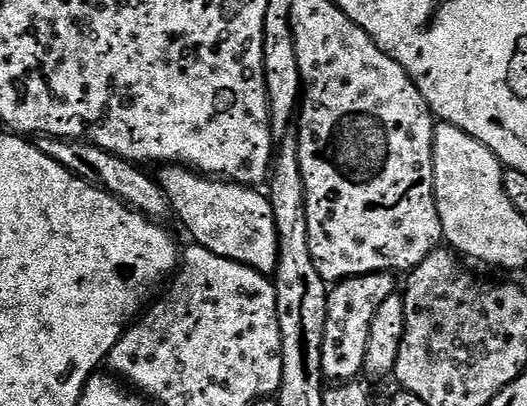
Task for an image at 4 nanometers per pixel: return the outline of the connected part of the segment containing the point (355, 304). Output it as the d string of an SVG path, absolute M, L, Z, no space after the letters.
M362 274L334 283L327 292L327 315L325 316L325 340L321 344L321 368L324 379L332 383L350 382L363 374L363 361L366 349L369 348L370 324L373 322L378 308L389 296L397 293L397 286L387 280L373 280L372 275Z

